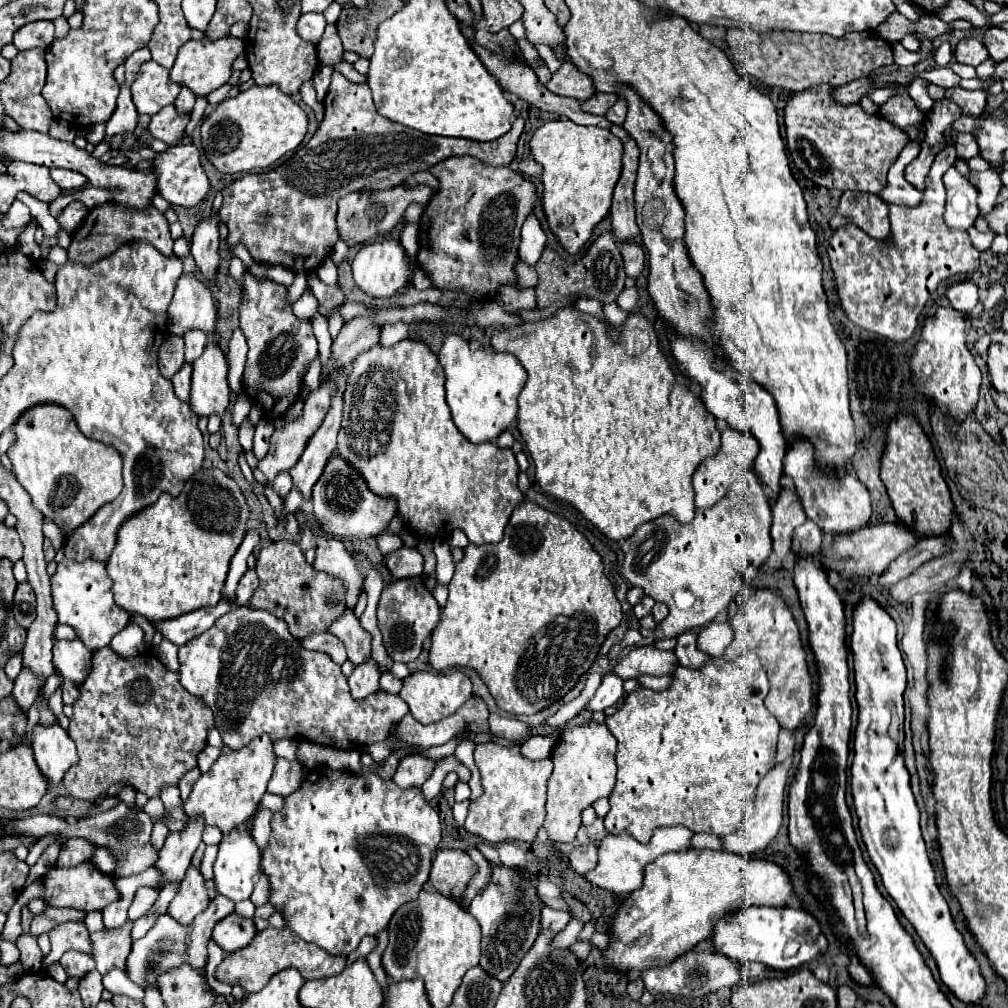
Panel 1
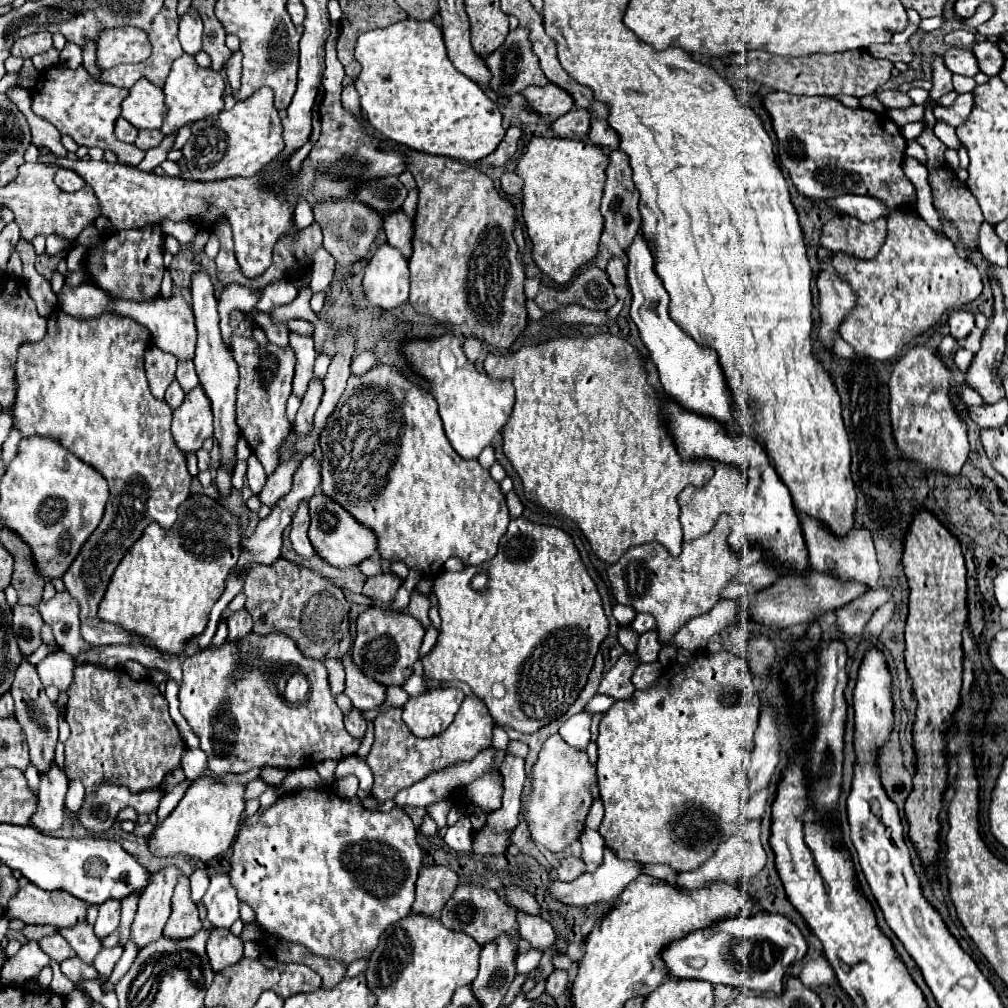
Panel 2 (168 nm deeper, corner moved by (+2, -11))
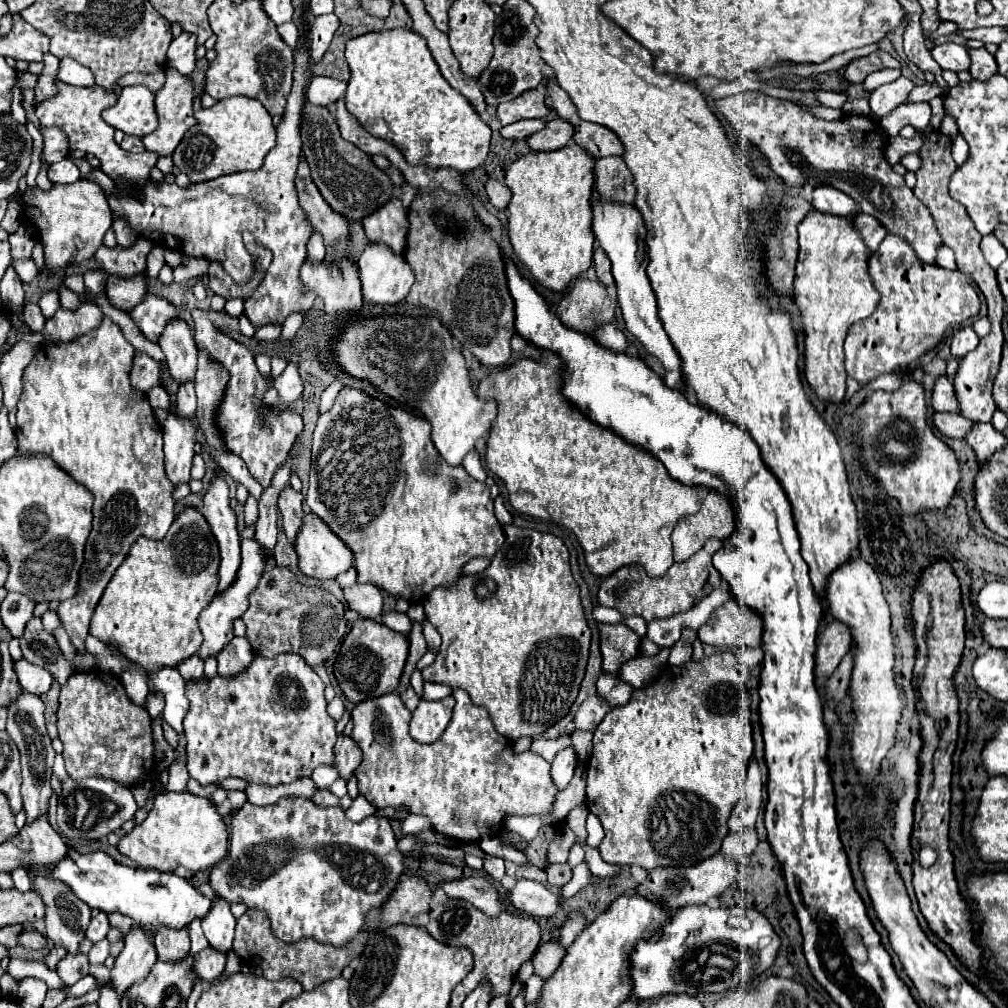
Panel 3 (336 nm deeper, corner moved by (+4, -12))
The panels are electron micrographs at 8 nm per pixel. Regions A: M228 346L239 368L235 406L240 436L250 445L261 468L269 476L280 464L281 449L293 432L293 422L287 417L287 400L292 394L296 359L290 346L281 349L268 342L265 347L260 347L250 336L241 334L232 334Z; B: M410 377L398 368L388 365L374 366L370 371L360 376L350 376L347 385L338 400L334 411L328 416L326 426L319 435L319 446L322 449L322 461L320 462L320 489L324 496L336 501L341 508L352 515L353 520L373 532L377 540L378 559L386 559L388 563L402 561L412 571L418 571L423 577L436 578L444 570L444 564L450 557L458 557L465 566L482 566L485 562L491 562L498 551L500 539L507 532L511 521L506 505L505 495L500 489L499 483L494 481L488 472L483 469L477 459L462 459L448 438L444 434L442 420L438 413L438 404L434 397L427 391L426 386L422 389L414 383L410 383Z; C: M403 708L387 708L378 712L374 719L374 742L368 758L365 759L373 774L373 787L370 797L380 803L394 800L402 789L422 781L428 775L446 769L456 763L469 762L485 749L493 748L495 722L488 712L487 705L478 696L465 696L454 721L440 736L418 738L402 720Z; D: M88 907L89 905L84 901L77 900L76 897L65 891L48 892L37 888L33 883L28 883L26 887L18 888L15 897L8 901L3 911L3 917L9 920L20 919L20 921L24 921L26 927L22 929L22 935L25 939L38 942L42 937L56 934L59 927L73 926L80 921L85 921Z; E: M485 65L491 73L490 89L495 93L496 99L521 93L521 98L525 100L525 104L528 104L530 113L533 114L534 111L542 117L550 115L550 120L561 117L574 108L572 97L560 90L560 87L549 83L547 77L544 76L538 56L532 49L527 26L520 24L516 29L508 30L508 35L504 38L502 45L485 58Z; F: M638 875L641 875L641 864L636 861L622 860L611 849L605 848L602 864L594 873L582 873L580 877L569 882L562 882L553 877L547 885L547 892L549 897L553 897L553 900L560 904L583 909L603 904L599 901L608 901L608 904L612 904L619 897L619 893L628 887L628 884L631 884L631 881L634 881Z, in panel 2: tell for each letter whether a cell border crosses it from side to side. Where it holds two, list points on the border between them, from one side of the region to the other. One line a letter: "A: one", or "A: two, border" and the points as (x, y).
A: one
B: one
C: one
D: two, border (26, 924), (50, 924), (56, 928)
E: two, border (548, 84), (530, 85), (521, 92)
F: one

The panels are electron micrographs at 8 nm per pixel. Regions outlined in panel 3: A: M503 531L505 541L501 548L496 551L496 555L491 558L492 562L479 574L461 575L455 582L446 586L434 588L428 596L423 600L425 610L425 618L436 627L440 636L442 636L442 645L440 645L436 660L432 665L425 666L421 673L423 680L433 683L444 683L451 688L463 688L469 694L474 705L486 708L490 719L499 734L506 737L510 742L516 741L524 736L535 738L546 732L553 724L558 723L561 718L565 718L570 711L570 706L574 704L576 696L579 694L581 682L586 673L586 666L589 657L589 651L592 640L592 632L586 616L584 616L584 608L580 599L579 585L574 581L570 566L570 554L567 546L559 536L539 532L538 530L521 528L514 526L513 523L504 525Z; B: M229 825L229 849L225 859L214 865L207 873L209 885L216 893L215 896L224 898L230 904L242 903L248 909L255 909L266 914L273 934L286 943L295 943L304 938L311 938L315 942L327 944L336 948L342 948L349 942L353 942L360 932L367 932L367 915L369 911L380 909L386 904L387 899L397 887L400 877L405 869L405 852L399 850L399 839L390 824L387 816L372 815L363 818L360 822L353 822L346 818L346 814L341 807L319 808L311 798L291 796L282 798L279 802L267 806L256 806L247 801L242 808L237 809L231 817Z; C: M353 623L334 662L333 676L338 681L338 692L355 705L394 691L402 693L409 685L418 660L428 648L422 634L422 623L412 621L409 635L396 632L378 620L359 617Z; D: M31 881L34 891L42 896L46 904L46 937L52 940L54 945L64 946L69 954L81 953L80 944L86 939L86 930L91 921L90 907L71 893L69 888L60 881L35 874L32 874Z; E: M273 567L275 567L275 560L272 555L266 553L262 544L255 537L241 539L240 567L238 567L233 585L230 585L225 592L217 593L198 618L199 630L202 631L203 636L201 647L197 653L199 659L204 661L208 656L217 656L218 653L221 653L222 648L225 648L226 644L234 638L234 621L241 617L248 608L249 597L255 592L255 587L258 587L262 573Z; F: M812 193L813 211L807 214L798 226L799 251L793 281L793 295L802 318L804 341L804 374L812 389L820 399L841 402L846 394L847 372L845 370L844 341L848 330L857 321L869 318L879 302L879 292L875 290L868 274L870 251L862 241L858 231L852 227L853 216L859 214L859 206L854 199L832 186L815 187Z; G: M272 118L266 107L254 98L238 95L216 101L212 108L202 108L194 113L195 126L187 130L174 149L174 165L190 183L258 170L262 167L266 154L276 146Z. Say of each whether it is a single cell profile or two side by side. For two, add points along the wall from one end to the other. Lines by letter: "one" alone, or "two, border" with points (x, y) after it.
A: one
B: one
C: two, border (409, 635), (407, 658), (397, 690)
D: one
E: one
F: two, border (813, 211), (816, 210), (834, 215), (849, 215), (852, 217)
G: one

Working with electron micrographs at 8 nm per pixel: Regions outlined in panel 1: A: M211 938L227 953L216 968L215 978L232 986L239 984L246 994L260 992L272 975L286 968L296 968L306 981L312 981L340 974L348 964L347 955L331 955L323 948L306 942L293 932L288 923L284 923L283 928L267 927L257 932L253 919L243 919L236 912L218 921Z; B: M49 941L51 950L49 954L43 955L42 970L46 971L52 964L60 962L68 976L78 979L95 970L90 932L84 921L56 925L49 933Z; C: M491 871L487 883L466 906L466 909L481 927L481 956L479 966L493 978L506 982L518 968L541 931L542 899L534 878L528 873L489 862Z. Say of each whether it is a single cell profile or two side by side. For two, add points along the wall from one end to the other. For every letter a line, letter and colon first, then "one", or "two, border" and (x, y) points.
A: two, border (257, 932), (247, 945), (227, 953)
B: two, border (91, 953), (67, 950), (59, 958), (59, 961)
C: one

